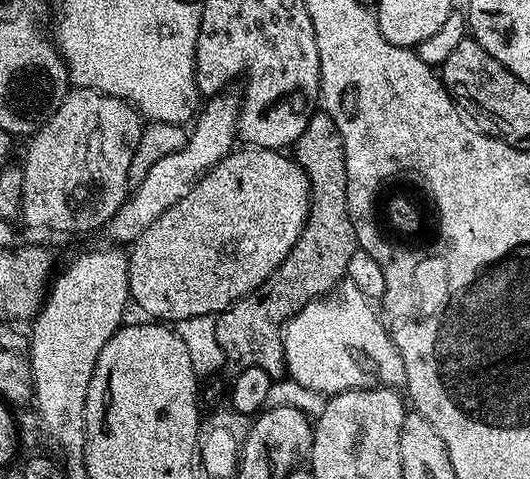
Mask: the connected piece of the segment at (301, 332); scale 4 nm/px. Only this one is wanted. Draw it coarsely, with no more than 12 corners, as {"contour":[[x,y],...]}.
{"contour":[[347,280],[282,330],[316,394],[400,388],[406,368]]}

